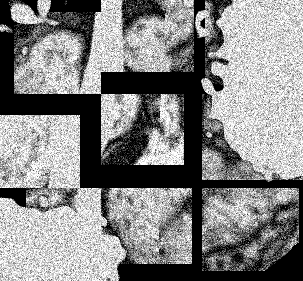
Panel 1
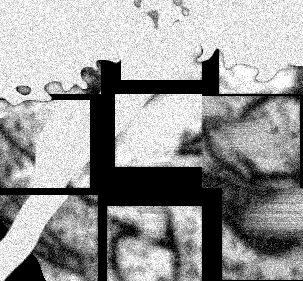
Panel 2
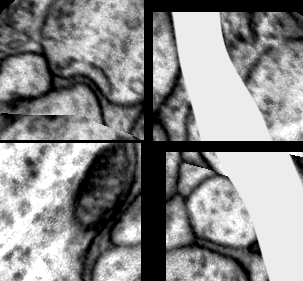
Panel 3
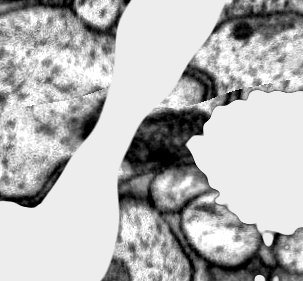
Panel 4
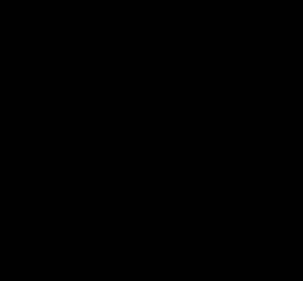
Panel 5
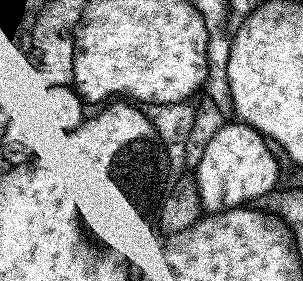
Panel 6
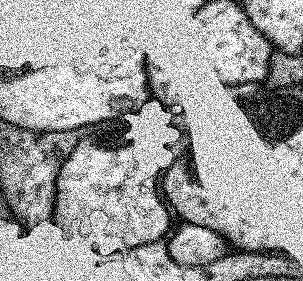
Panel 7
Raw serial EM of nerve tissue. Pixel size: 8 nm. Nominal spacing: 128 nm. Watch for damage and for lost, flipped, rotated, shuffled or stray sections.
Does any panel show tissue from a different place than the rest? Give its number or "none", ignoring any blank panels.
none

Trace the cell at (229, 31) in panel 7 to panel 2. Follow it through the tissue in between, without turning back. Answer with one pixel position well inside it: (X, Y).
(279, 133)

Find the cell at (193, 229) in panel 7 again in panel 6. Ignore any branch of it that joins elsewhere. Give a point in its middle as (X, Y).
(62, 108)

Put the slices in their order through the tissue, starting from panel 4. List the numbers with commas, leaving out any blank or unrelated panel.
4, 3, 6, 2, 1, 7

